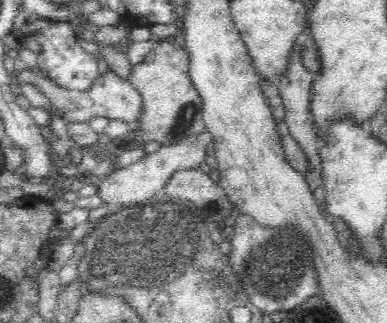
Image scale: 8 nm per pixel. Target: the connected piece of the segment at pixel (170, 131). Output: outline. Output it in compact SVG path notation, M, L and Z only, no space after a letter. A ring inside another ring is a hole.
M162 38L157 40L157 45L150 50L146 58L134 66L129 83L143 98L141 126L134 130L134 143L159 141L161 146L168 146L186 136L204 132L203 100L191 81L189 64L188 50L172 45L171 38Z

